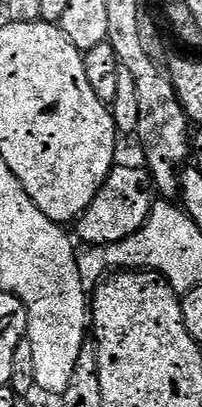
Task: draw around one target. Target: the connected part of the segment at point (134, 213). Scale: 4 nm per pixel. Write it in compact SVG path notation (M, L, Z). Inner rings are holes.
M119 166L105 181L83 215L75 220L74 228L76 227L77 233L80 234L81 241L93 243L97 249L103 249L114 243L121 243L126 237L133 235L139 227L143 227L154 202L154 195L148 192L148 178L150 175L147 170L139 171L136 167Z

